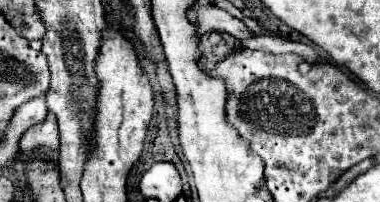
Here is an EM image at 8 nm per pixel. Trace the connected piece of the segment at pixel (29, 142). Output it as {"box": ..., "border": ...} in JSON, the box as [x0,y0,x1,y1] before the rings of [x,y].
{"box":[19,112,59,154],"border":[[[47,112],[47,118],[31,126],[19,140],[19,148],[25,154],[33,150],[57,150],[57,146],[59,146],[59,128],[53,112]]]}

